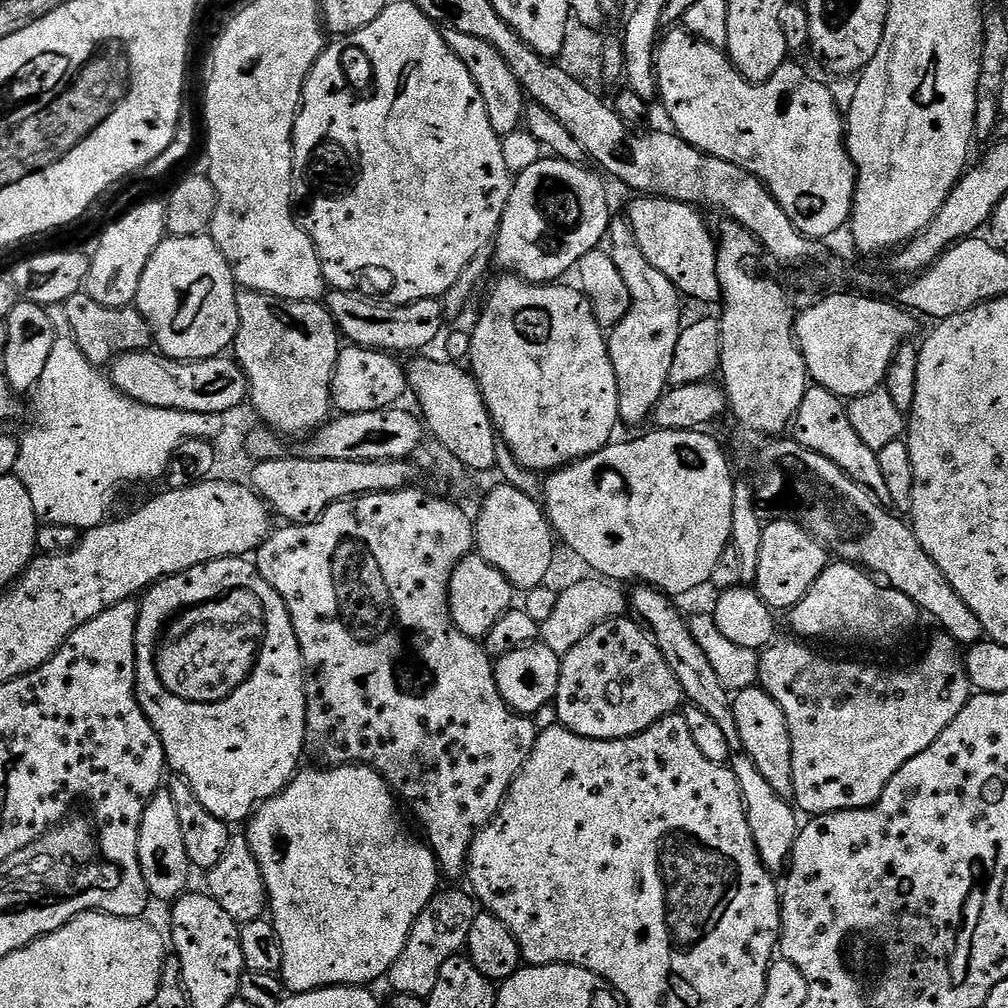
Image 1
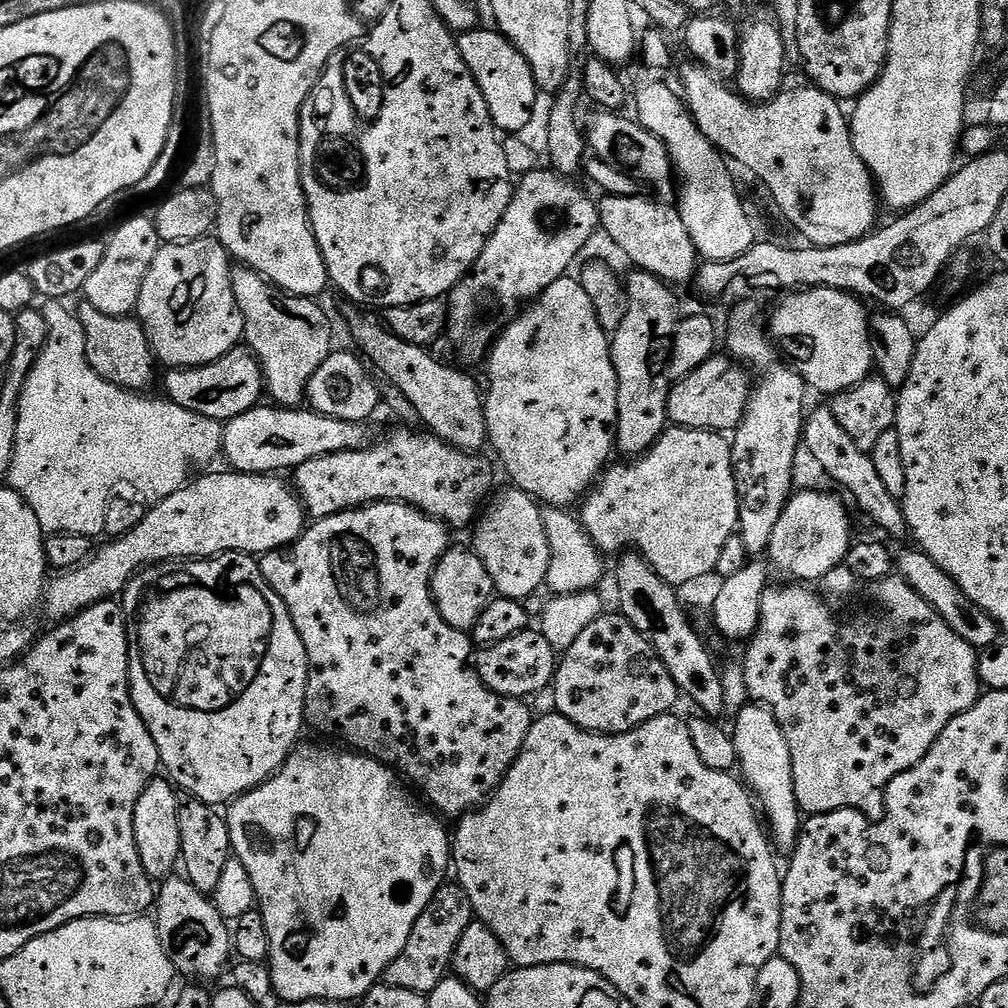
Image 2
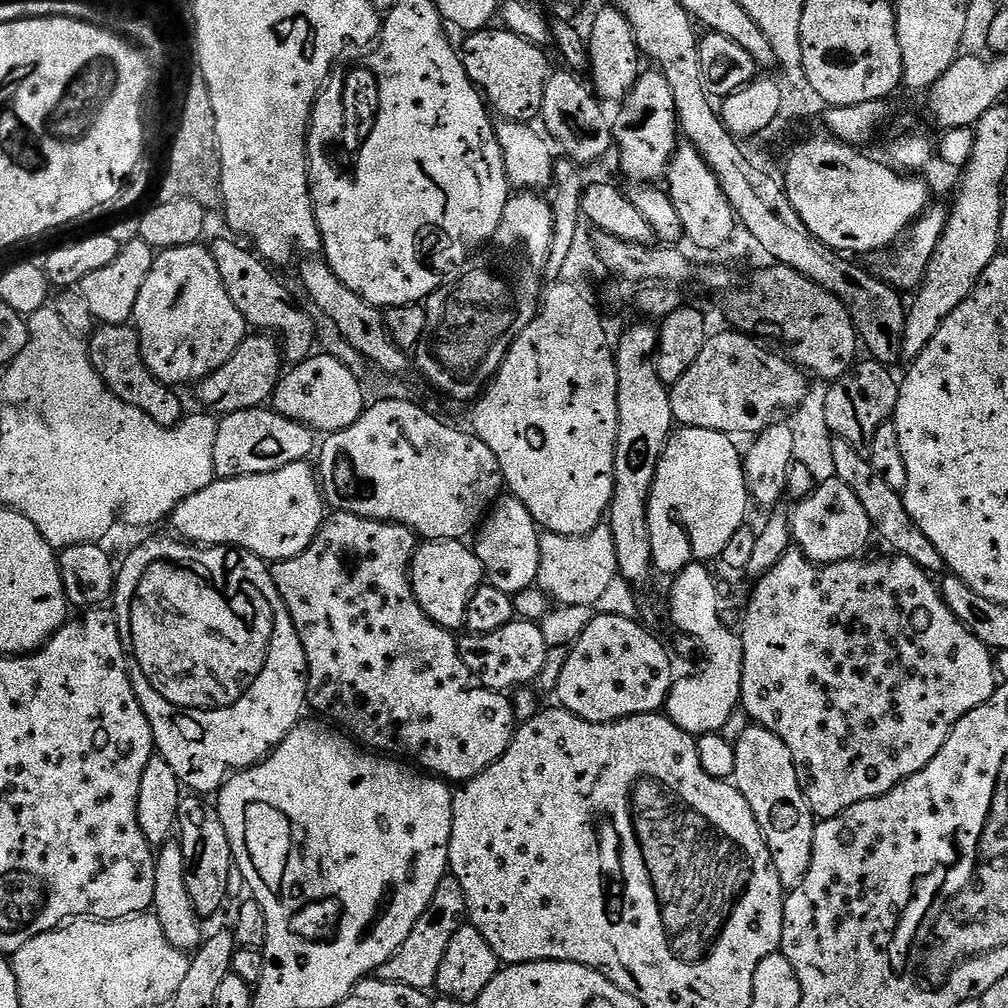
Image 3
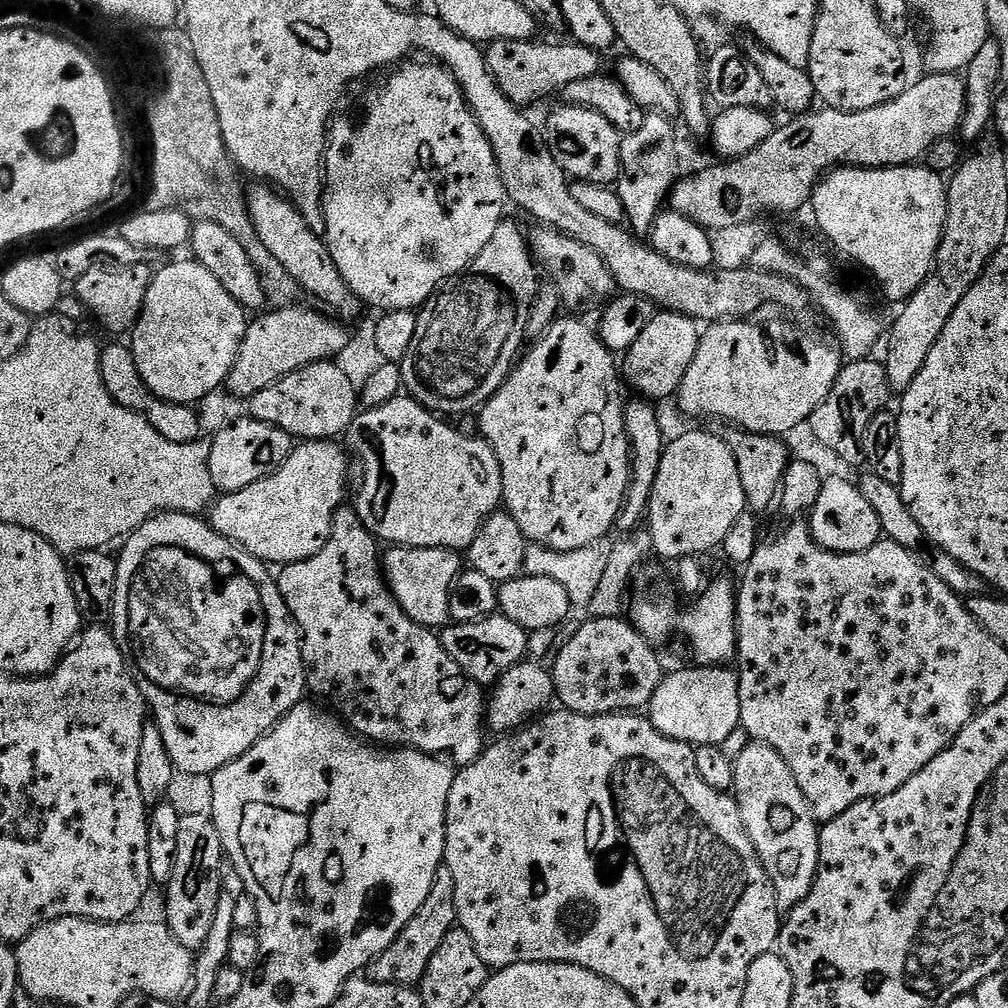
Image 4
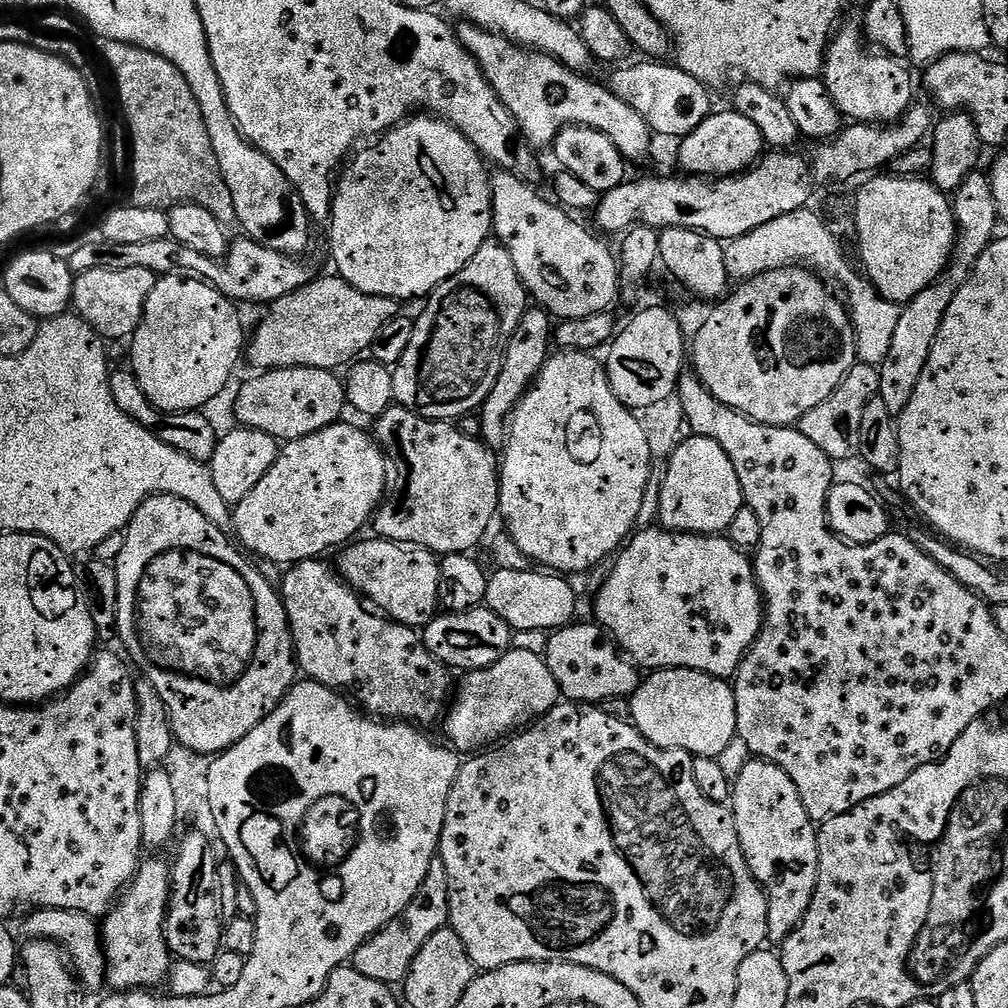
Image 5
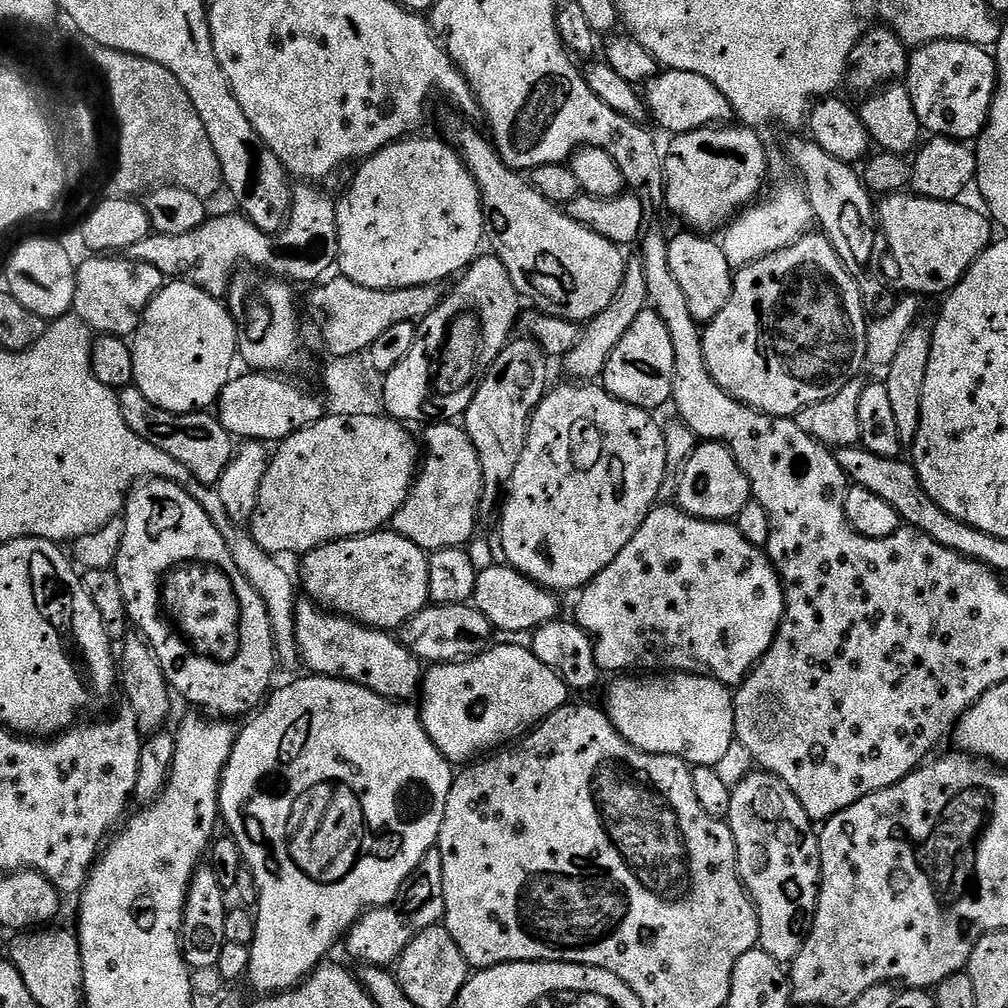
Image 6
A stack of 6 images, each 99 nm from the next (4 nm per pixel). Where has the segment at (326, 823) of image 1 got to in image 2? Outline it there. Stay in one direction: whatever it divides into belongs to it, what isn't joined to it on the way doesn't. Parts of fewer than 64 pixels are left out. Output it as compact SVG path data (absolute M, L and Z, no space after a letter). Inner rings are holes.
M297 746L269 780L244 792L226 808L235 859L246 866L246 874L250 874L250 882L254 882L258 910L266 922L266 934L270 934L268 960L274 978L274 990L276 996L289 1005L307 1000L363 1001L364 995L381 983L385 970L396 961L398 954L402 954L406 941L410 939L410 930L414 930L414 922L418 922L418 914L430 906L430 898L434 898L441 884L445 883L447 876L444 875L450 872L452 846L449 829L444 829L445 821L431 807L425 806L419 799L416 801L400 785L401 777L387 764L352 750L343 751Z

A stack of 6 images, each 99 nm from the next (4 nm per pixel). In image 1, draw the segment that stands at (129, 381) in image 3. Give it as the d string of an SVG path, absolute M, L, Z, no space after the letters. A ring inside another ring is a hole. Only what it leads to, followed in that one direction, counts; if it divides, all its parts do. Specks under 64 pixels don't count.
M87 291L75 292L71 298L64 301L67 321L73 330L78 350L86 354L91 364L97 366L111 365L117 355L122 352L142 352L153 347L152 327L146 322L141 312L131 308L111 308L102 306L102 302L94 302Z

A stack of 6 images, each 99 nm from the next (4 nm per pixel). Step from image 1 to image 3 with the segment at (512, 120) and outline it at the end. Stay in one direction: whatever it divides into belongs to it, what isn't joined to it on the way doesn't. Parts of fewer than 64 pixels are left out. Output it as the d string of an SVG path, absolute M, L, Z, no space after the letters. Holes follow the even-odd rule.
M503 26L469 32L463 39L464 69L480 89L489 109L500 120L535 121L540 116L540 101L544 99L544 87L550 75L545 49Z

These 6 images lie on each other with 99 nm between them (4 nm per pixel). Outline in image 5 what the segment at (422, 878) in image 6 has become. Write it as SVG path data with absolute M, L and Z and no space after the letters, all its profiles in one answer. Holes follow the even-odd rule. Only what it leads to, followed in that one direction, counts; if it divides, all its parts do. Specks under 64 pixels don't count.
M440 859L430 862L430 870L418 890L418 894L412 899L412 904L406 906L399 920L390 922L378 934L374 934L361 948L352 956L350 967L358 970L358 974L366 974L366 978L374 978L374 982L382 982L389 986L403 985L404 979L410 974L410 966L414 966L414 958L418 958L418 950L430 942L432 935L442 930L448 924L448 879L446 878L446 866Z

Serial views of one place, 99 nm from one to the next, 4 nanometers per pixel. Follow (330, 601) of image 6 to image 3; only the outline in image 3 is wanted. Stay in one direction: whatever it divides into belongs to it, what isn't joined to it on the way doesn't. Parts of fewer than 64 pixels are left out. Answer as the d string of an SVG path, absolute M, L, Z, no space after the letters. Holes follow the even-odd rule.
M430 540L421 543L412 555L410 575L414 598L433 622L449 630L464 628L466 606L472 592L486 580L482 562L466 545L464 540Z

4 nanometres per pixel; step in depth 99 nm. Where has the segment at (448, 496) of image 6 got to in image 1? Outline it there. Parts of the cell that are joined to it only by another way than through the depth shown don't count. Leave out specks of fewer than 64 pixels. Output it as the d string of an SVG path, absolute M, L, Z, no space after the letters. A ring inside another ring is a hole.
M279 456L273 460L261 460L253 467L250 487L281 521L288 524L314 522L334 502L354 496L367 496L369 492L394 492L407 488L418 475L417 469L408 460L383 460L382 462L350 462L349 460L313 460L296 456L288 460Z

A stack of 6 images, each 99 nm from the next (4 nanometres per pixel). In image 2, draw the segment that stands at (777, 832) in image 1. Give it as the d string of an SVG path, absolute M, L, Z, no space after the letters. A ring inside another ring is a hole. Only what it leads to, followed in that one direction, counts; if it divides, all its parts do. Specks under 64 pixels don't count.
M628 550L619 557L616 564L616 596L620 599L619 615L624 616L650 646L662 658L666 670L670 670L670 678L674 678L677 693L681 697L689 696L697 704L699 711L709 718L716 718L724 712L724 699L722 698L722 672L712 661L712 656L708 653L708 648L704 645L704 640L692 629L692 624L688 621L688 616L684 613L684 608L680 605L680 596L673 585L668 584L659 576L655 570L644 561L644 557L635 550Z

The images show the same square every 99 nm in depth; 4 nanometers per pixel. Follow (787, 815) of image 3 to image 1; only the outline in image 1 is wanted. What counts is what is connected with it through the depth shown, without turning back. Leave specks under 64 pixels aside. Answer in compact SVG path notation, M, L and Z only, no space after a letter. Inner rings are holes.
M757 686L735 693L732 709L744 753L754 758L754 766L762 770L762 778L766 778L766 782L770 782L770 786L774 786L780 796L791 797L794 790L792 743L786 714L782 714L782 706L778 706L778 702L774 702L774 698L770 698L764 688Z

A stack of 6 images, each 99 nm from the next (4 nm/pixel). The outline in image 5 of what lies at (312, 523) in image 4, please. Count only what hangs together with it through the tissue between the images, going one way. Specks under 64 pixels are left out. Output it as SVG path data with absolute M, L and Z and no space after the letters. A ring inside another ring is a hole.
M337 422L306 438L287 441L281 447L274 466L270 466L266 478L262 478L262 482L258 482L258 486L254 486L254 490L250 490L246 498L242 498L242 502L235 504L232 514L235 539L253 557L281 566L301 564L303 560L323 557L323 552L328 552L331 548L339 549L347 545L363 533L360 531L367 524L369 527L380 507L380 501L384 499L388 462L384 449L369 433L367 436L362 429L344 423Z

